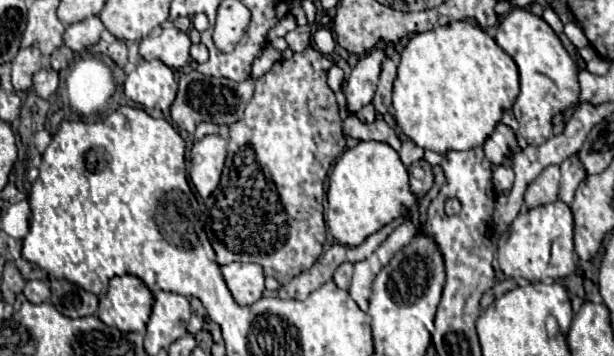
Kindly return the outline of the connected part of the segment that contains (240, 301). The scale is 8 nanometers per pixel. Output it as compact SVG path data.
M232 262L222 266L222 276L238 306L250 306L262 298L262 292L264 292L262 266Z

